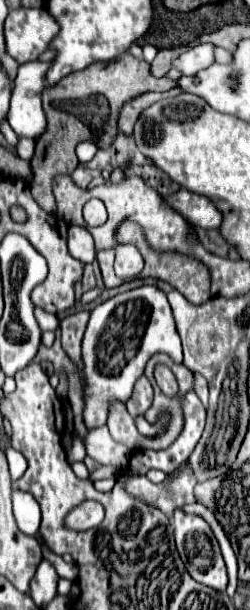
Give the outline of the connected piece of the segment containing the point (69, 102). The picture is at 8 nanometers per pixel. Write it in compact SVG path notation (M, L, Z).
M129 52L117 56L117 60L97 62L73 76L65 76L55 86L43 90L43 110L47 116L47 128L35 142L35 154L31 158L33 182L31 192L35 202L49 214L55 212L55 198L51 182L55 174L71 174L79 160L75 158L75 146L83 140L95 140L99 148L105 148L117 136L117 116L121 106L143 92L165 92L175 88L177 82L169 78L155 78L149 72L145 60L133 58Z

